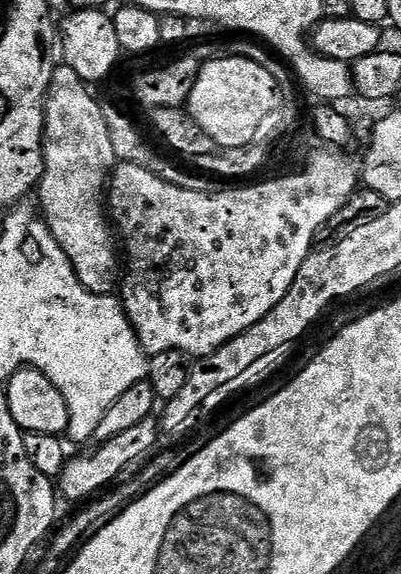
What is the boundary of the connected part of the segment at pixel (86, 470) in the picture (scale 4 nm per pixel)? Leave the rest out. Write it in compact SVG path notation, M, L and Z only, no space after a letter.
M151 416L140 420L140 424L134 425L133 428L128 428L128 432L120 432L120 436L112 436L112 440L95 445L93 447L95 450L90 450L87 454L80 455L79 458L71 457L67 461L60 479L61 497L63 494L68 501L81 503L83 500L105 491L111 483L123 477L121 474L133 462L140 461L142 457L145 459L155 449L153 446L157 444L158 438L160 439L160 422L157 417Z

